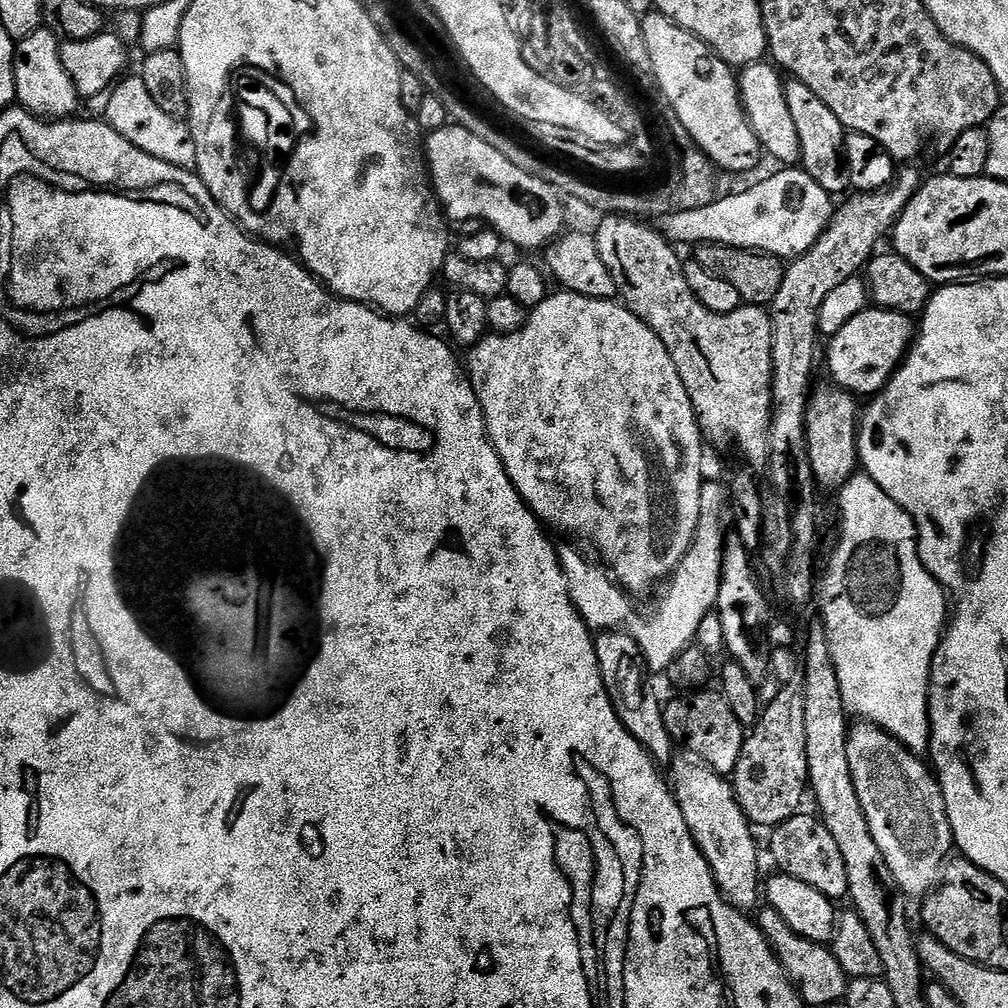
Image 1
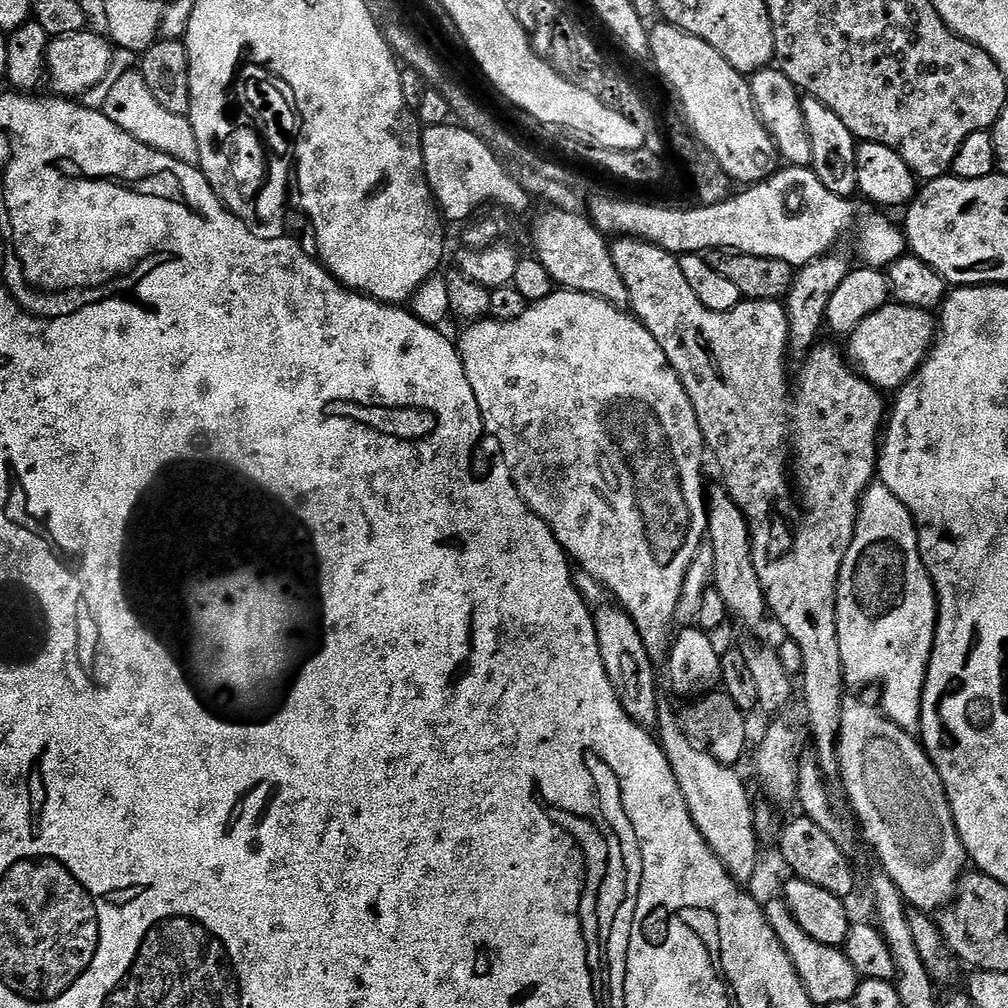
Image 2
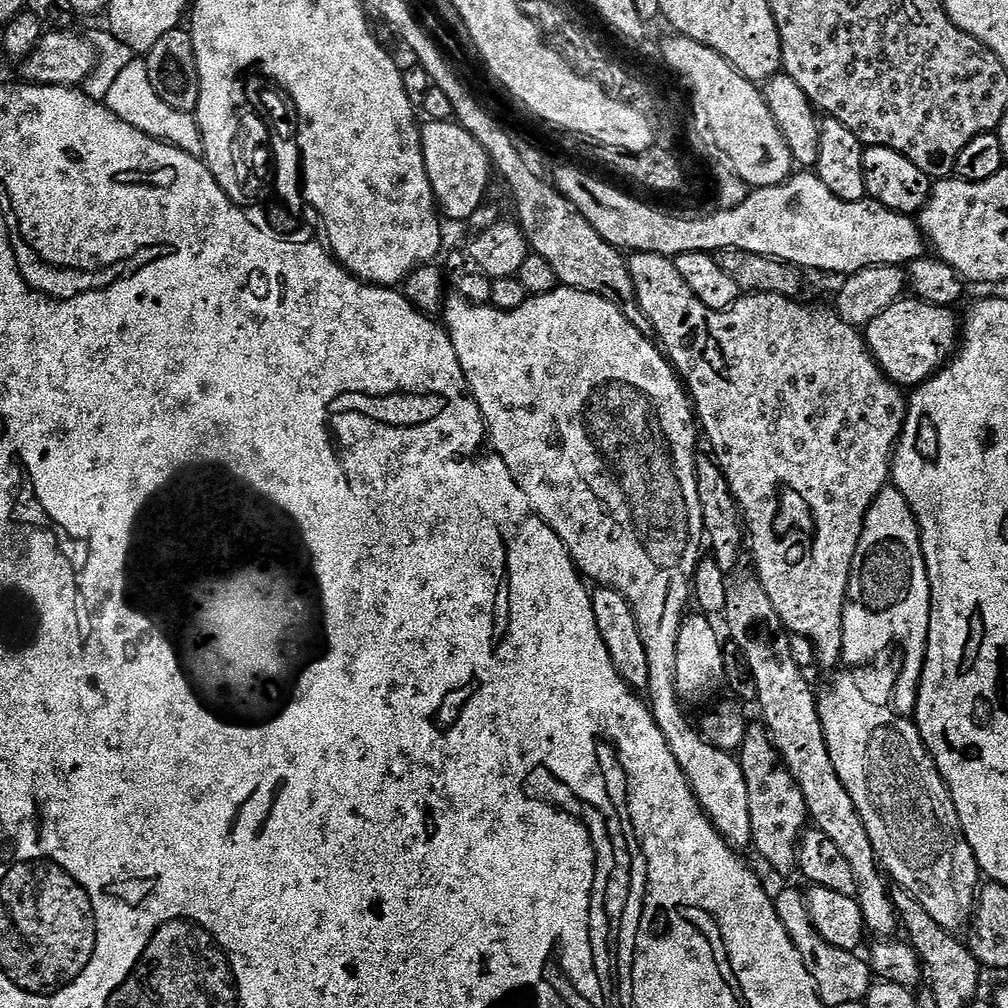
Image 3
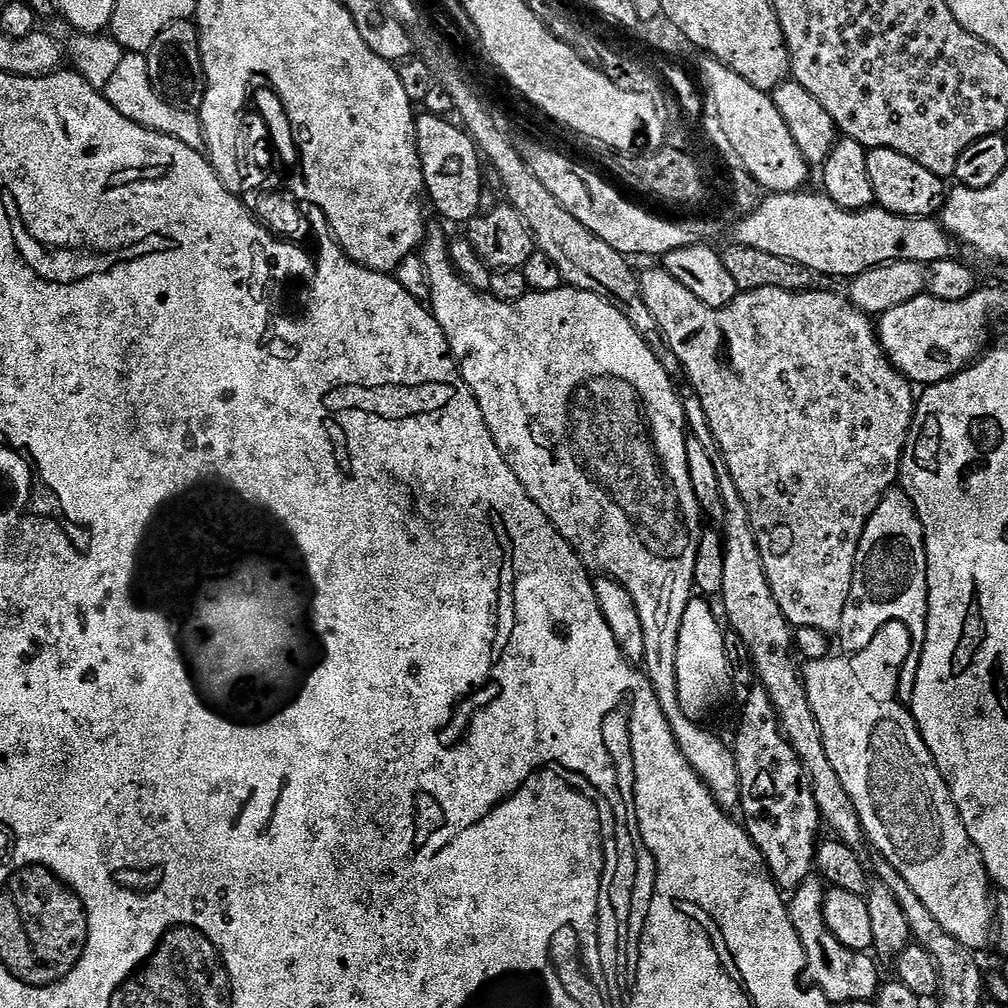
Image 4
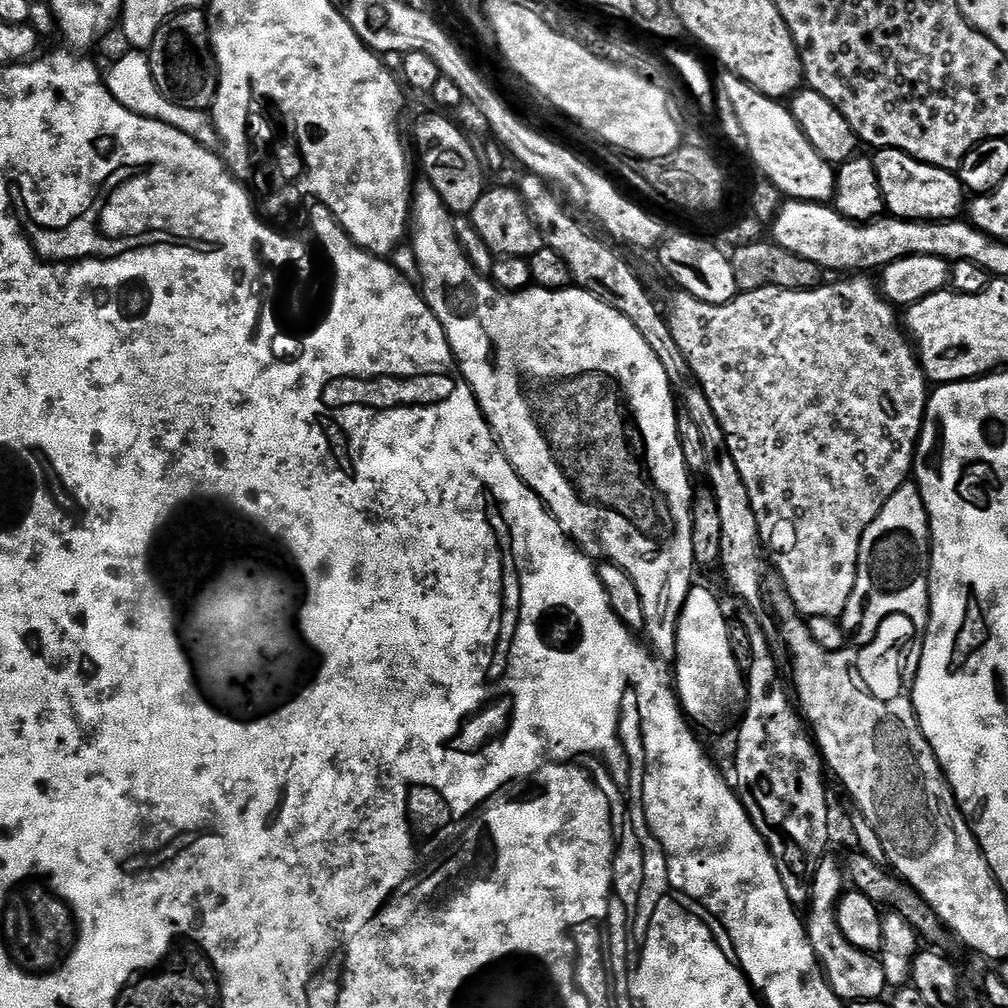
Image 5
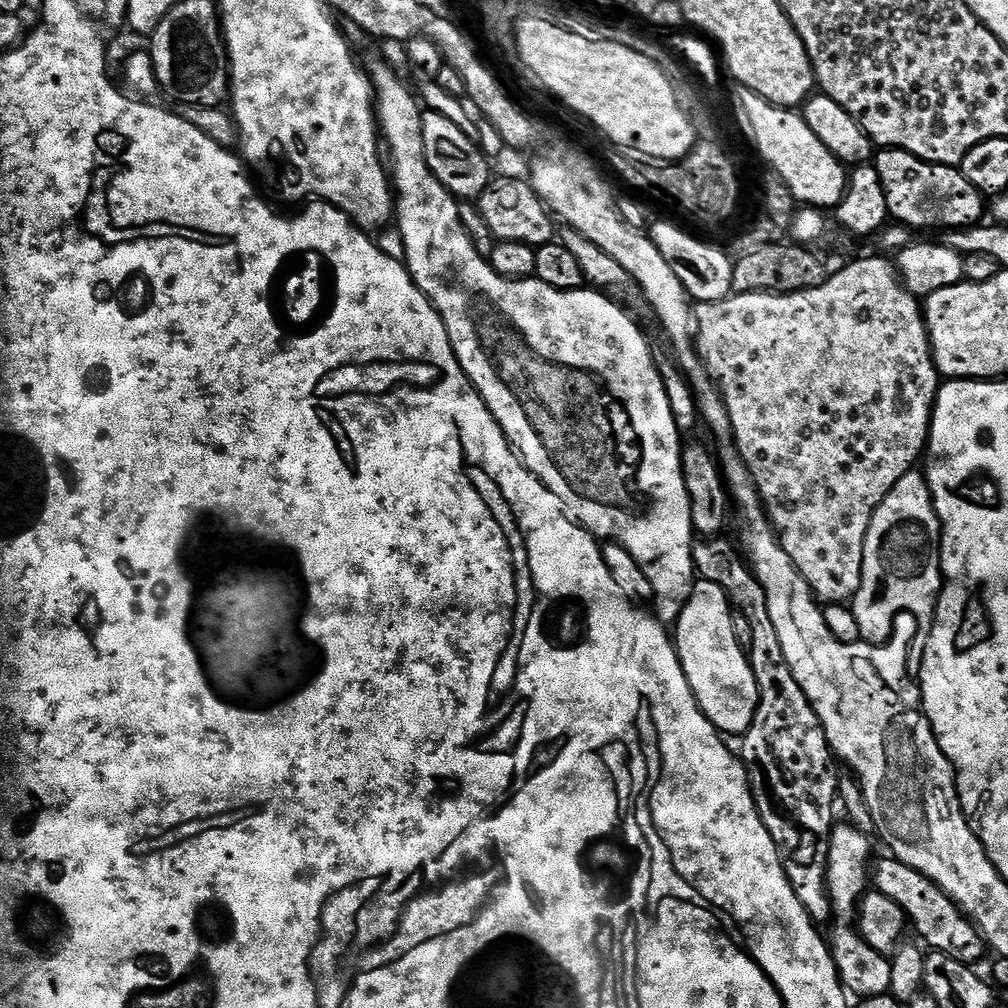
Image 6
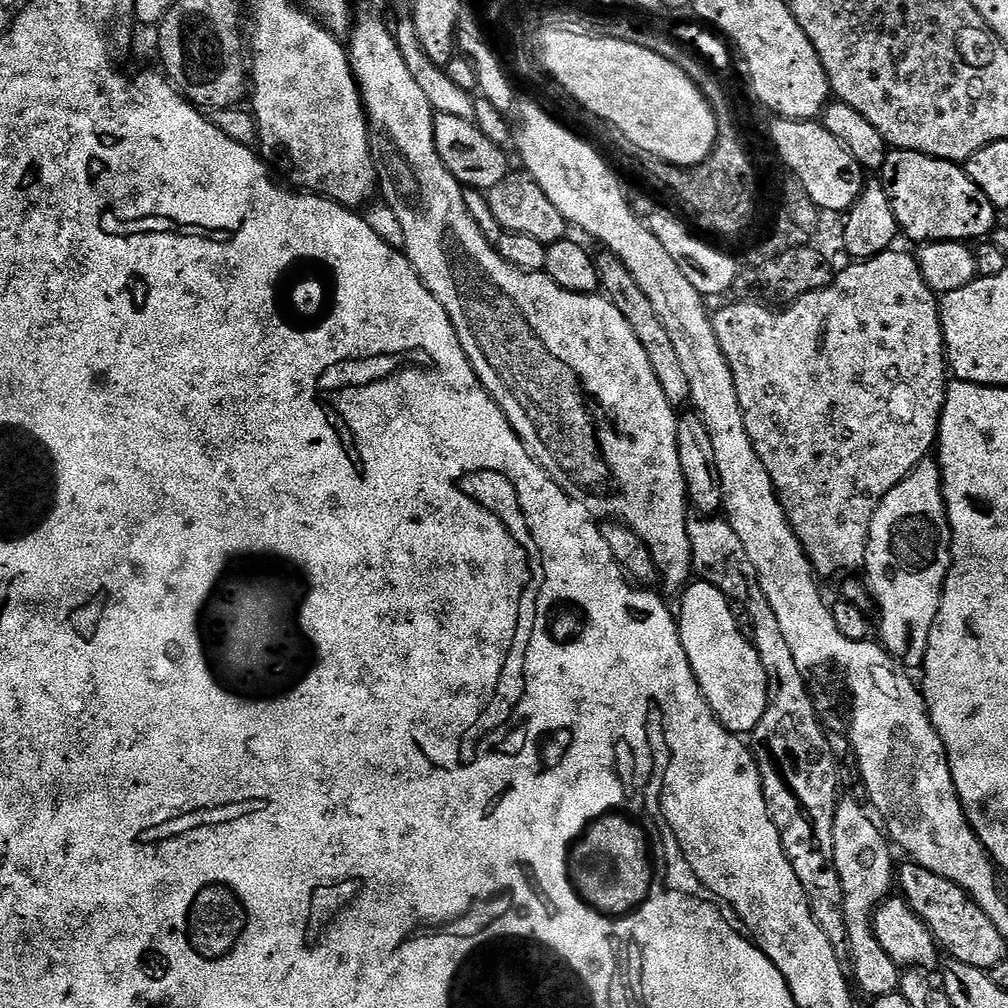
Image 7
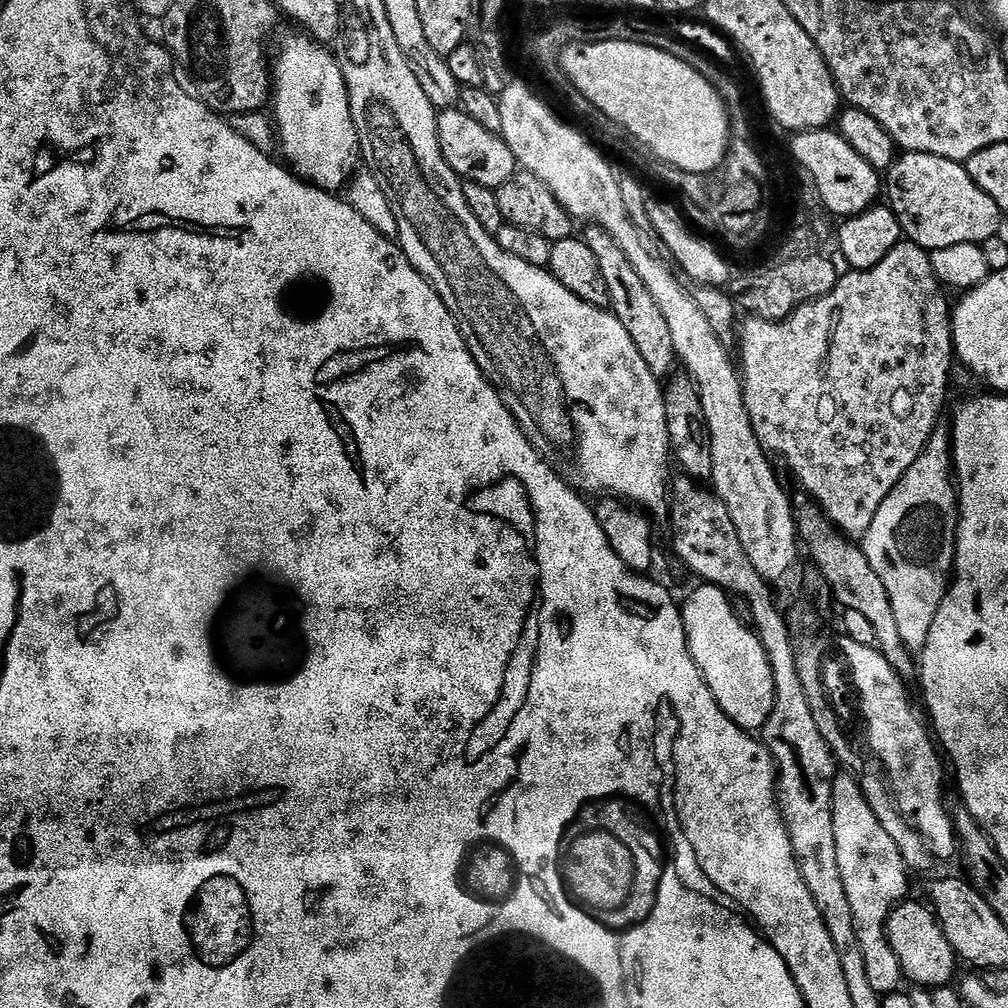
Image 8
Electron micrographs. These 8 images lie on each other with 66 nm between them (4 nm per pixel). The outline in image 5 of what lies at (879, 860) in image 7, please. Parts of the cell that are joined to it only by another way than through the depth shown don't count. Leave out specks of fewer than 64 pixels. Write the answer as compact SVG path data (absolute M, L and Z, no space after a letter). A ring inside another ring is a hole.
M825 858L820 863L820 868L816 872L816 877L812 883L812 898L810 907L806 912L806 927L808 937L811 938L813 946L816 948L816 959L823 971L824 978L834 990L838 999L845 1002L854 1000L879 1000L888 988L886 975L883 974L883 962L871 952L863 952L850 942L842 934L838 926L836 917L836 905L840 902L840 897L846 891L846 872L832 861L832 858Z

